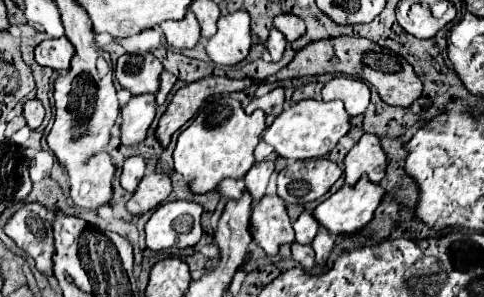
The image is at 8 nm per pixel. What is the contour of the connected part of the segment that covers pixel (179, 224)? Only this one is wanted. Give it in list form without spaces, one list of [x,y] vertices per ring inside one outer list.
[[[190,201],[162,203],[146,223],[146,247],[152,251],[164,251],[172,247],[186,249],[186,247],[196,245],[202,235],[200,215],[202,215],[202,205],[198,203],[190,203]]]

